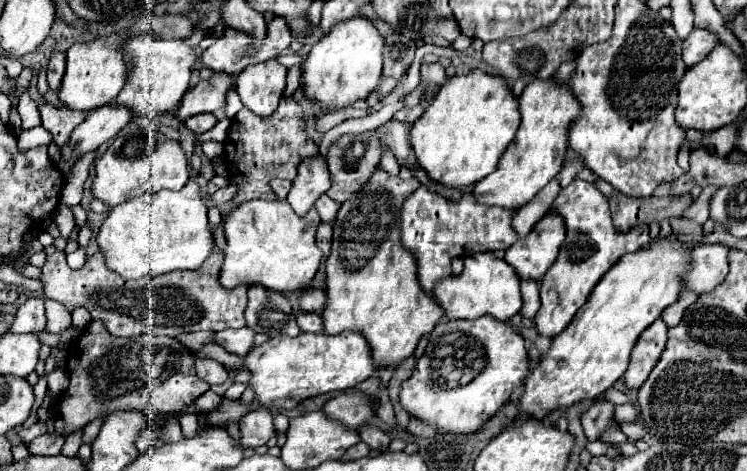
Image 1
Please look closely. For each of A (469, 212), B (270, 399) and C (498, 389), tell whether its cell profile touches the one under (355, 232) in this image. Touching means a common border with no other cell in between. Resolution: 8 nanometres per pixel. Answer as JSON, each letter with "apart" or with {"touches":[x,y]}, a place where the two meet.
{"A":{"touches":[405,248]},"B":{"touches":[361,335]},"C":{"touches":[435,326]}}

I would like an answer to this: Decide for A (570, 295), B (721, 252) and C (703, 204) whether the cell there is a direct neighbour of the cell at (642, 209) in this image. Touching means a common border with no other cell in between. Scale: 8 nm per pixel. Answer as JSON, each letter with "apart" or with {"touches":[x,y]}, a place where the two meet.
{"A":{"touches":[610,212]},"B":"apart","C":{"touches":[687,208]}}

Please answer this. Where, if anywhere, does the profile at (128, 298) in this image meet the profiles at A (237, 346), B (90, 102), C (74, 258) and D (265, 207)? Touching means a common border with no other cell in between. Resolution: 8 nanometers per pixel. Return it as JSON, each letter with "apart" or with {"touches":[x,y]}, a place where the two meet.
{"A":{"touches":[229,328]},"B":"apart","C":{"touches":[71,267]},"D":{"touches":[219,274]}}

